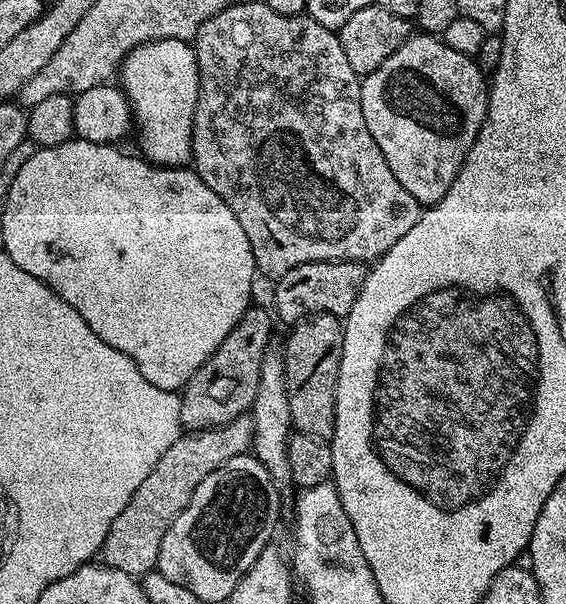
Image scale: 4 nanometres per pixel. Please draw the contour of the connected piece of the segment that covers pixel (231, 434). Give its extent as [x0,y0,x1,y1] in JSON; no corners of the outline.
[98,414,252,578]

